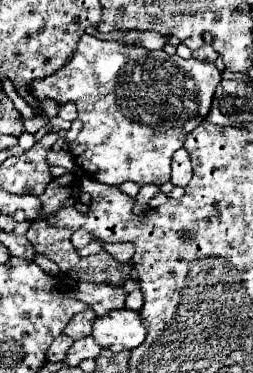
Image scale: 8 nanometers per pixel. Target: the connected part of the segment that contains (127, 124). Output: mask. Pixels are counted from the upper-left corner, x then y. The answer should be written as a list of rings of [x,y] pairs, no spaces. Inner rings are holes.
[[[85,34],[81,38],[81,42],[77,44],[77,50],[73,52],[73,58],[67,66],[63,66],[59,72],[55,72],[53,76],[47,76],[45,80],[35,80],[31,84],[33,88],[33,96],[35,98],[53,98],[57,100],[59,104],[65,104],[65,102],[75,102],[77,104],[77,118],[83,122],[83,130],[79,132],[77,140],[71,144],[71,152],[77,160],[77,164],[89,174],[93,176],[95,180],[103,182],[103,184],[109,184],[109,186],[115,186],[115,184],[121,184],[121,182],[135,182],[135,184],[157,184],[161,186],[163,182],[169,180],[169,174],[171,174],[171,158],[173,158],[173,152],[179,150],[185,142],[185,136],[197,128],[205,116],[209,114],[209,108],[211,108],[211,100],[213,100],[213,92],[217,88],[217,84],[221,82],[221,72],[217,70],[217,66],[213,62],[201,62],[201,60],[195,60],[195,58],[189,58],[189,60],[183,60],[179,58],[177,54],[175,56],[167,56],[167,52],[159,50],[159,52],[151,52],[147,48],[141,48],[141,44],[123,44],[123,42],[107,42],[107,40],[99,40],[91,34]]]

